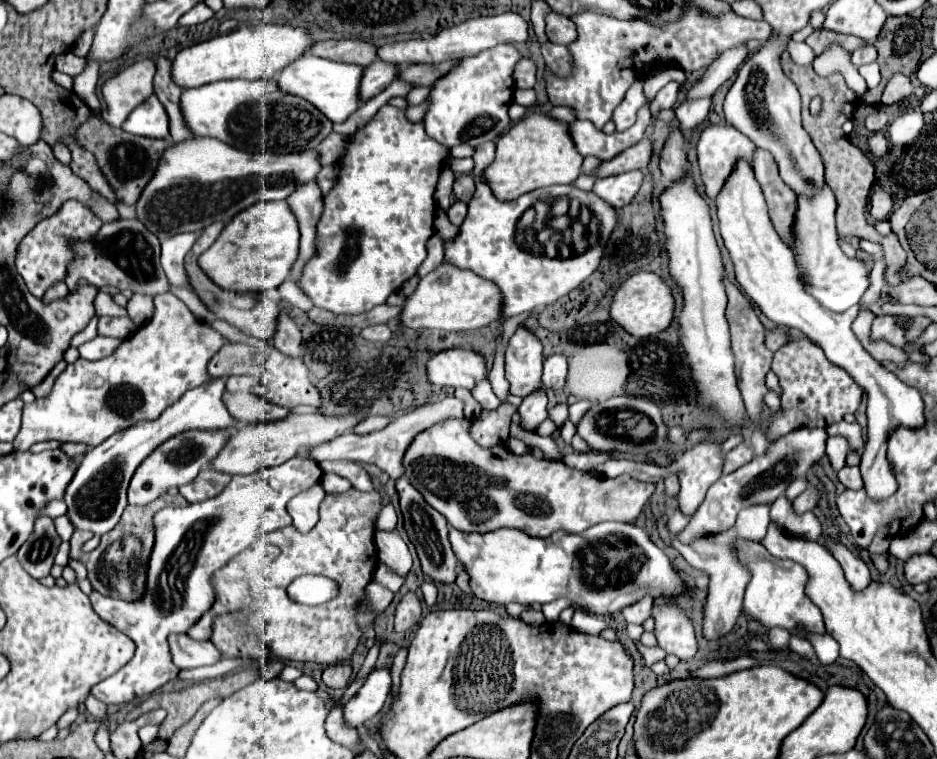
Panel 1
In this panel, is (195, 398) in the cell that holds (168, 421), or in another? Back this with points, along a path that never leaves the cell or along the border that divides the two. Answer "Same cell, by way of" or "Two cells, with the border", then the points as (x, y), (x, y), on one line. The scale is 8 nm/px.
Same cell, by way of (180, 408)

